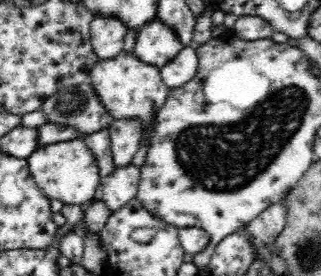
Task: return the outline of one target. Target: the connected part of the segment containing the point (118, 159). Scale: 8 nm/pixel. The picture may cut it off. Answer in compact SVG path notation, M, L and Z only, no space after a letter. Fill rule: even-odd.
M114 121L109 127L114 170L131 164L140 148L140 121Z

